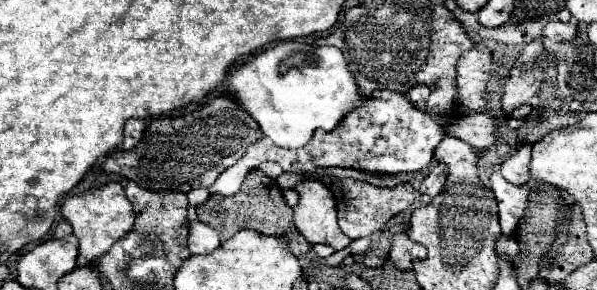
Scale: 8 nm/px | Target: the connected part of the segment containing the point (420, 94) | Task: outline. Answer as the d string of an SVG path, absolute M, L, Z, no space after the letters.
M415 85L407 97L411 99L411 103L419 109L419 111L427 111L427 97L429 97L429 87L425 85Z

